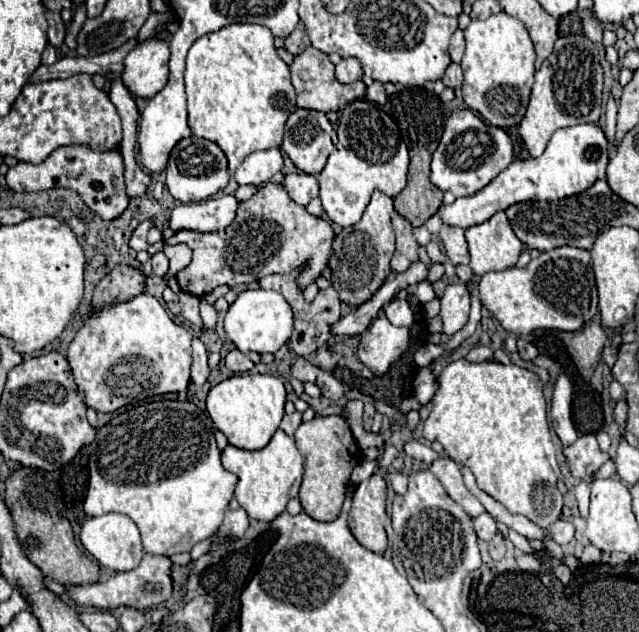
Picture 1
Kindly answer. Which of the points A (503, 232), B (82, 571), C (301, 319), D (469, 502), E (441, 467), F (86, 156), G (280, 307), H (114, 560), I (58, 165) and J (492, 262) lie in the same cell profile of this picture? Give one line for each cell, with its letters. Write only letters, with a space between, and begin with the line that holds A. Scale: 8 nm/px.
A J
B
C
D E
F I
G
H

